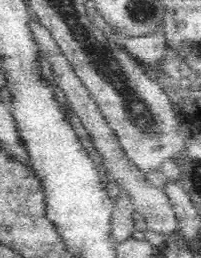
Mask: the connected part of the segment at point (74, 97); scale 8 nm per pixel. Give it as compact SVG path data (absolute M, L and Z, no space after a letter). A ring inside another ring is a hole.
M34 16L29 18L29 29L31 37L39 50L40 56L47 60L47 74L54 80L54 84L65 92L65 96L70 101L72 110L76 116L80 118L82 126L84 126L87 134L91 137L91 142L96 148L98 154L103 160L103 166L108 170L108 176L116 182L116 186L131 200L133 210L140 212L144 216L147 227L158 234L173 238L177 229L177 218L174 208L172 208L166 191L162 187L150 183L150 179L146 177L146 173L137 167L137 164L128 156L126 149L122 147L122 143L115 133L115 130L108 124L103 112L99 109L98 103L89 95L88 89L75 74L72 63L68 57L62 53L60 45L54 39L52 32L46 26L40 24L40 21Z

